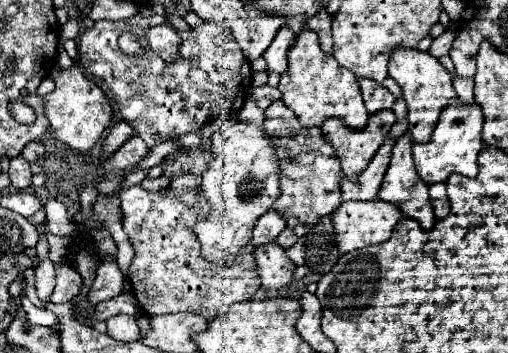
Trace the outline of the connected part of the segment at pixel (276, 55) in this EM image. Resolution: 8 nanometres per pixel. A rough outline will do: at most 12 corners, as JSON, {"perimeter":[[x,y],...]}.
{"perimeter":[[289,28],[277,32],[263,54],[277,74],[287,68],[287,50],[295,36]]}

